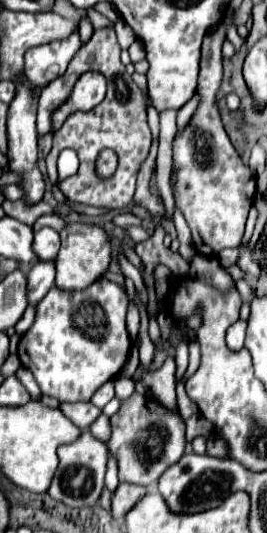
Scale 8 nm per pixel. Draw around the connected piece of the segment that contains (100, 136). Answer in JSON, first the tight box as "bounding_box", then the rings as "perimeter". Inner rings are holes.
{"bounding_box":[36,28,152,210],"perimeter":[[[114,28],[94,30],[92,38],[86,44],[82,44],[82,48],[76,52],[76,58],[72,58],[66,72],[60,78],[56,78],[54,82],[50,82],[48,86],[42,88],[42,94],[40,94],[40,100],[38,100],[38,122],[36,122],[38,124],[38,134],[42,136],[42,134],[52,130],[50,128],[50,116],[52,116],[54,108],[70,96],[74,82],[84,72],[88,71],[97,71],[104,74],[104,78],[108,80],[108,96],[92,112],[72,114],[68,118],[68,122],[54,134],[54,146],[48,154],[48,158],[46,158],[48,178],[72,202],[80,202],[80,204],[88,204],[88,206],[104,206],[104,208],[110,208],[110,210],[116,210],[116,208],[120,210],[120,208],[126,208],[132,202],[136,174],[138,174],[140,164],[148,156],[148,150],[150,150],[150,144],[152,144],[152,132],[150,132],[150,126],[146,122],[146,98],[144,98],[142,90],[138,88],[138,84],[134,84],[132,76],[126,72],[126,66],[120,62],[120,46],[118,46]],[[64,148],[76,150],[76,154],[80,158],[80,168],[74,176],[70,176],[66,180],[58,180],[56,160],[58,160],[60,150],[64,150]],[[104,148],[116,150],[118,170],[112,178],[100,180],[96,176],[96,158],[98,158],[98,152],[104,150]]]}

